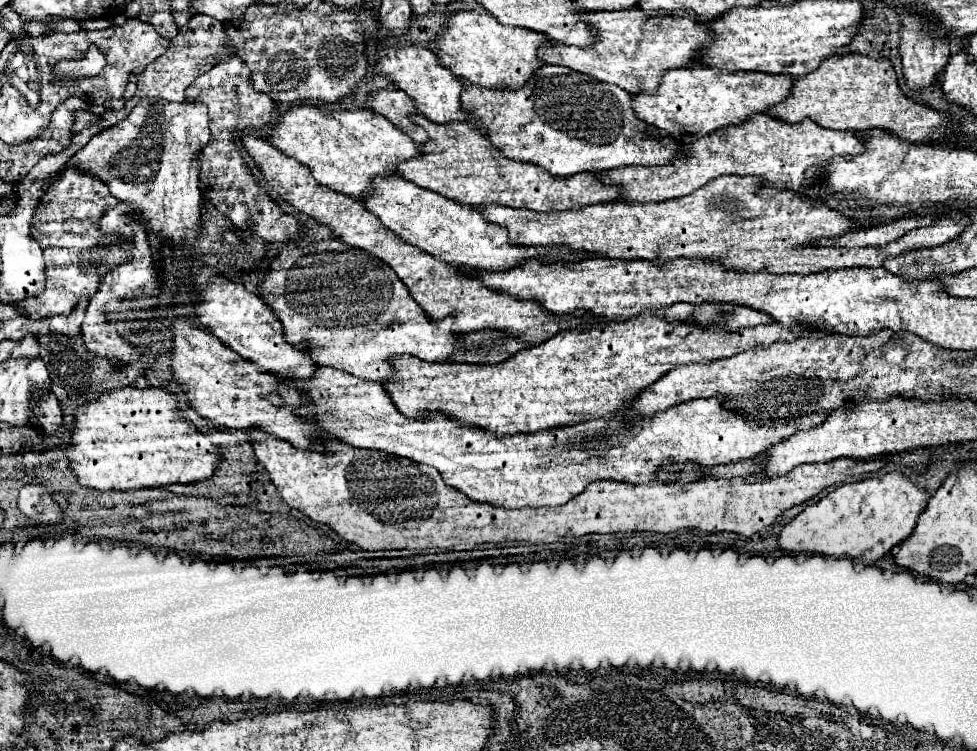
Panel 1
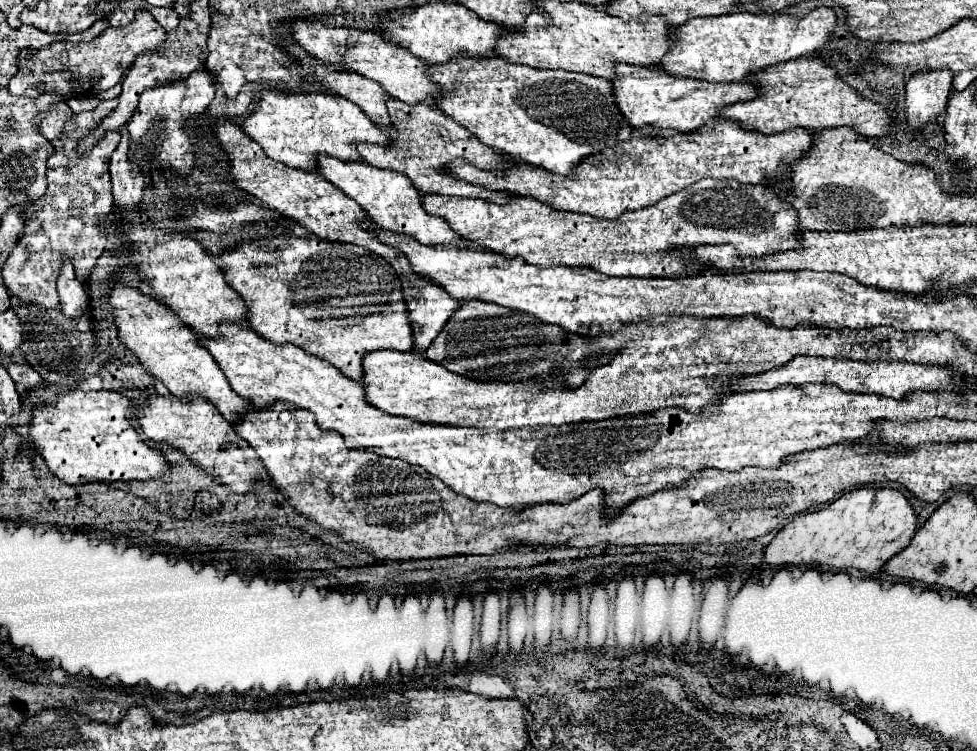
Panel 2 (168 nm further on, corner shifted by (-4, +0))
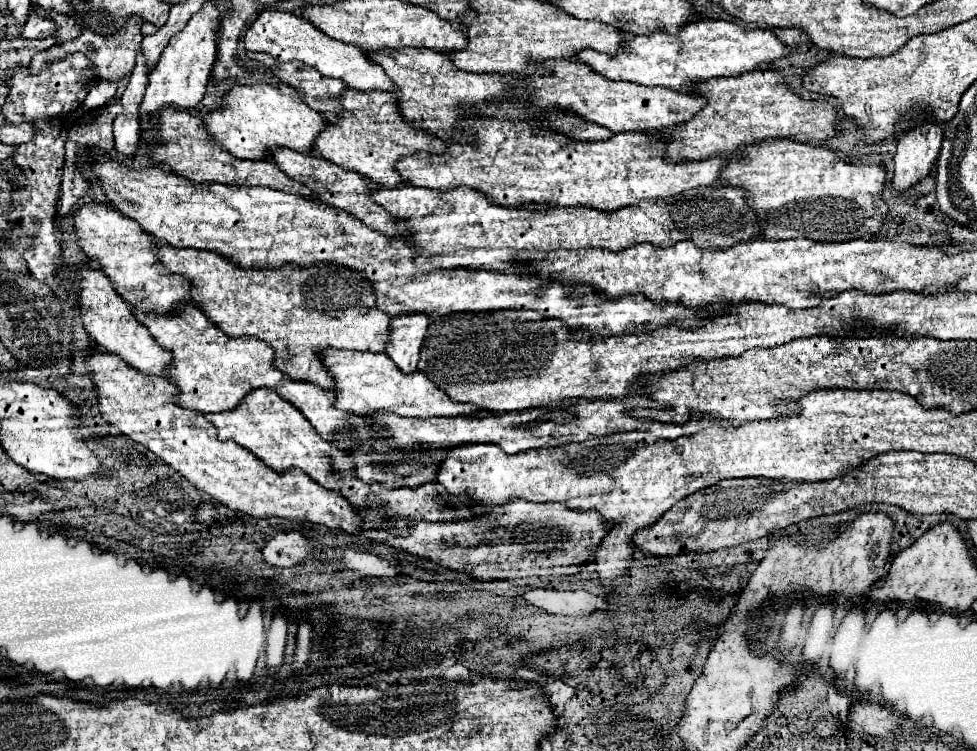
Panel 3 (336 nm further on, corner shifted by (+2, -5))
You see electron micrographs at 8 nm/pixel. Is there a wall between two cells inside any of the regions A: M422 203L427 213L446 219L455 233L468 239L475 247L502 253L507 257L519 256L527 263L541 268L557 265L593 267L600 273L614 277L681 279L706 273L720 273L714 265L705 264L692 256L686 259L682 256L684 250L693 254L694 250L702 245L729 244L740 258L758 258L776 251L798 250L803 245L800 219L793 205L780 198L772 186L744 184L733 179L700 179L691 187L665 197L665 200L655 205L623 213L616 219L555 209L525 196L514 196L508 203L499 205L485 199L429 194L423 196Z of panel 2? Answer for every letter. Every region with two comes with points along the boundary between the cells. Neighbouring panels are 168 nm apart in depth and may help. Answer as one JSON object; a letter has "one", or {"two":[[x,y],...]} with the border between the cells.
{"A":"one"}

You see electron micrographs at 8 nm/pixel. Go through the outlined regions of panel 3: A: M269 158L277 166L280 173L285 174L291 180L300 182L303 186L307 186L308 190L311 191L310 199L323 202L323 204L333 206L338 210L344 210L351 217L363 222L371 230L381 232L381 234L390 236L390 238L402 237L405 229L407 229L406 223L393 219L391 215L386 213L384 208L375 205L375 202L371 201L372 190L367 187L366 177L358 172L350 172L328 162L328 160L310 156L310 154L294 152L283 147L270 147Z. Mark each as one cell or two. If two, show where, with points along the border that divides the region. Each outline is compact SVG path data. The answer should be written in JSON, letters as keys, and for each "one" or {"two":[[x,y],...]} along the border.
{"A":"one"}

